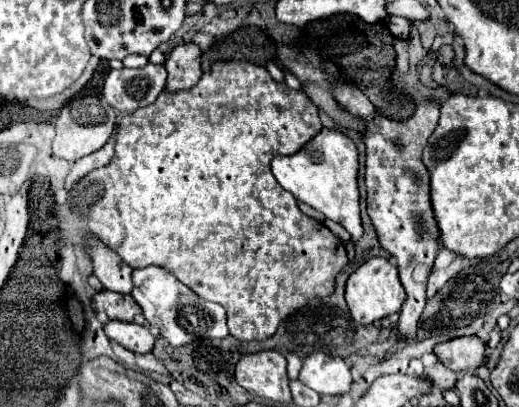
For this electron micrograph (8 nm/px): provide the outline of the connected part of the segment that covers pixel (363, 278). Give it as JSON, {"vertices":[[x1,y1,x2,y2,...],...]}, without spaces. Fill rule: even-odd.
{"vertices":[[382,256,366,260,358,270,354,270,350,274,350,278,346,282,346,302,348,302,354,322,358,322,358,324,372,324,384,316,396,314,402,308,404,298,406,298,406,292,400,284,398,268]]}

